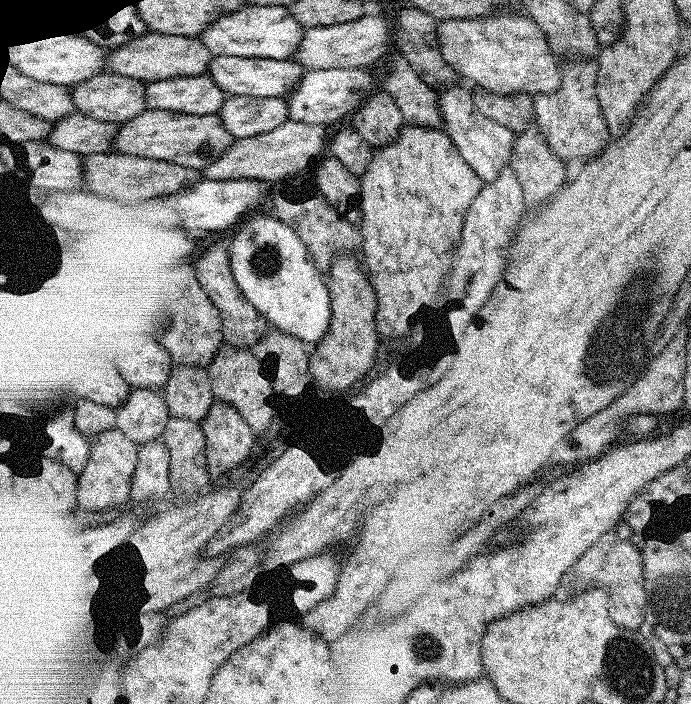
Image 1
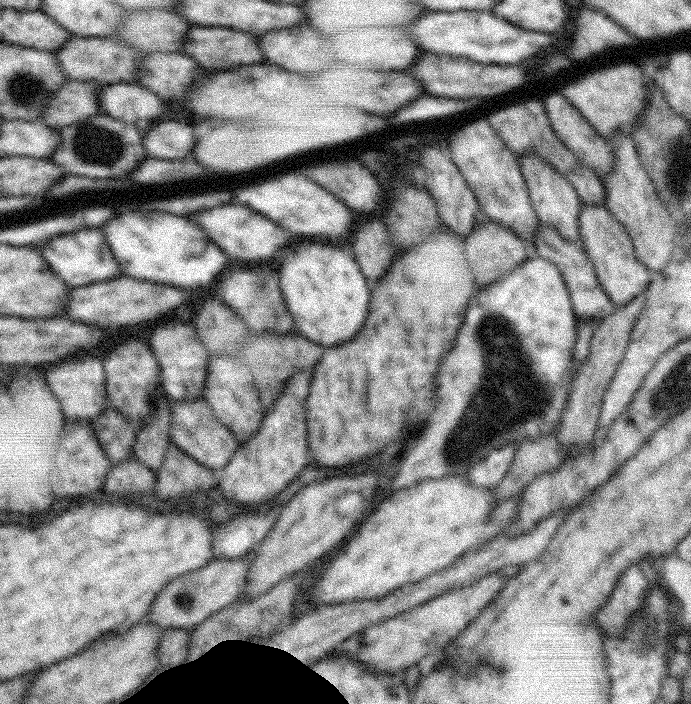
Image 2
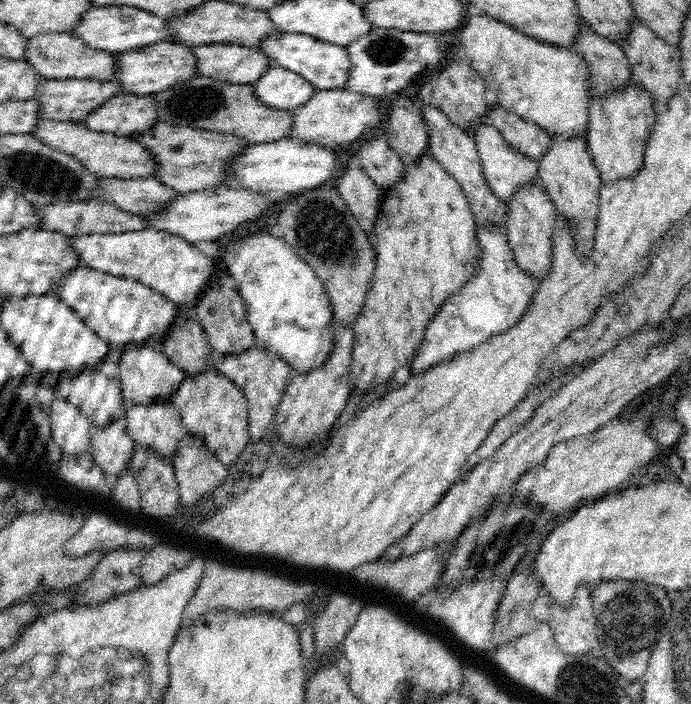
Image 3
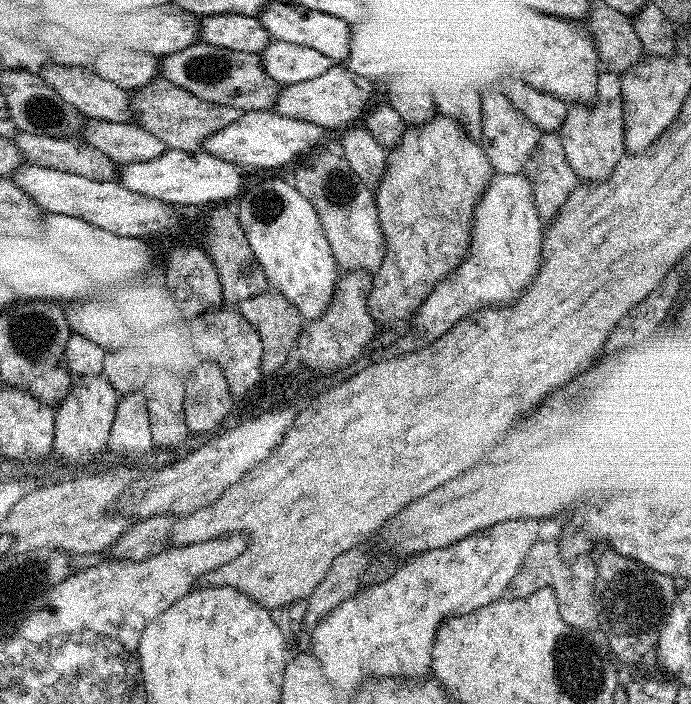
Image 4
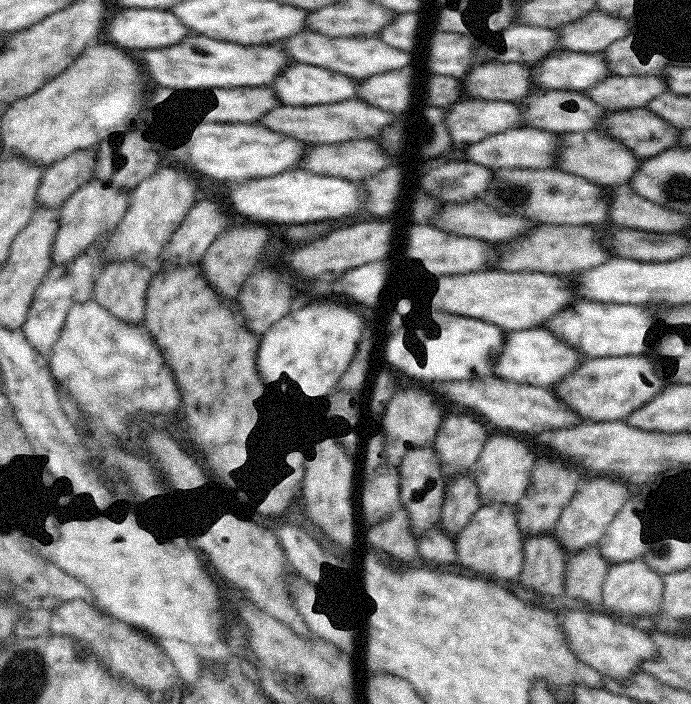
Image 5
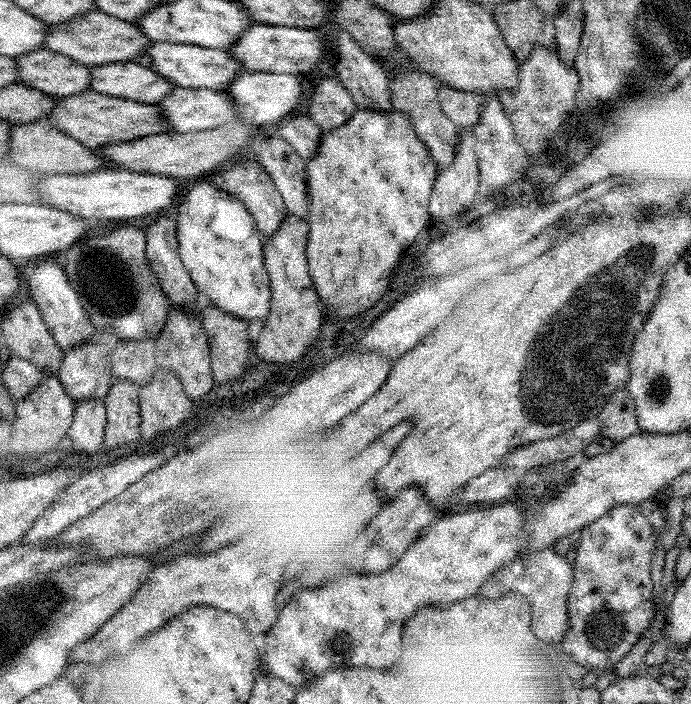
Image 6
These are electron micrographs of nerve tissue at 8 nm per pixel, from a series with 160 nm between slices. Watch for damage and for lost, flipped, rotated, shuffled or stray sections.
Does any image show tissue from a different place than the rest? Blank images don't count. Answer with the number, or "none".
none

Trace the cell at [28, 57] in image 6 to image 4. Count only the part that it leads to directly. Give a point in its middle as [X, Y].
[160, 30]

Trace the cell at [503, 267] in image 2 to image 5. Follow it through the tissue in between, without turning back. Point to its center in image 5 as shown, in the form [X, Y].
[120, 288]

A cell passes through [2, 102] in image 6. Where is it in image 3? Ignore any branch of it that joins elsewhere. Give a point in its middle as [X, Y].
[124, 114]

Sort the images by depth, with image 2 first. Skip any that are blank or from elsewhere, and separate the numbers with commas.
2, 5, 3, 4, 1, 6

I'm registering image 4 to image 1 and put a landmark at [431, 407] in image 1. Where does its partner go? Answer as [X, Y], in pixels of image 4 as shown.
[407, 369]

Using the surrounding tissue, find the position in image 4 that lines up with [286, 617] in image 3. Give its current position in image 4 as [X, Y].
[267, 626]

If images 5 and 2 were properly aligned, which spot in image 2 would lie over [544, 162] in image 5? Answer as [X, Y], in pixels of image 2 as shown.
[62, 105]

